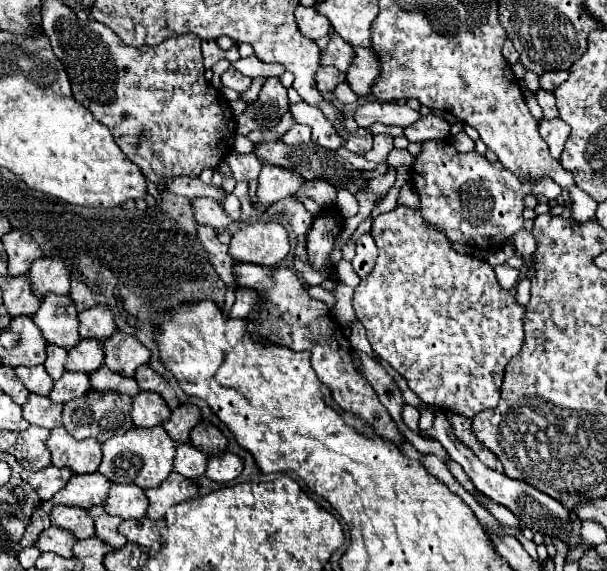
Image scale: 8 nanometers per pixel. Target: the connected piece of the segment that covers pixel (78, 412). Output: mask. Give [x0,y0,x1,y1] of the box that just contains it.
[62,389,134,443]

